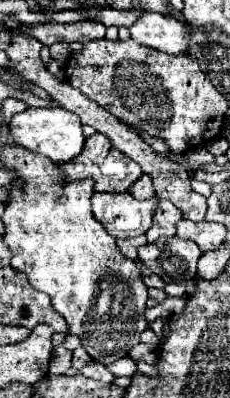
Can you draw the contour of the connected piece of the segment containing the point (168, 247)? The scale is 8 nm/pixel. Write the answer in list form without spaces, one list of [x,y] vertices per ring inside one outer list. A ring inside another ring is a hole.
[[[166,236],[166,238],[160,238],[152,244],[146,244],[146,246],[138,248],[138,258],[154,274],[158,274],[164,282],[186,282],[186,280],[196,278],[200,256],[202,256],[202,252],[200,252],[200,248],[196,248],[196,242],[184,240],[184,238],[178,238],[178,236]]]

